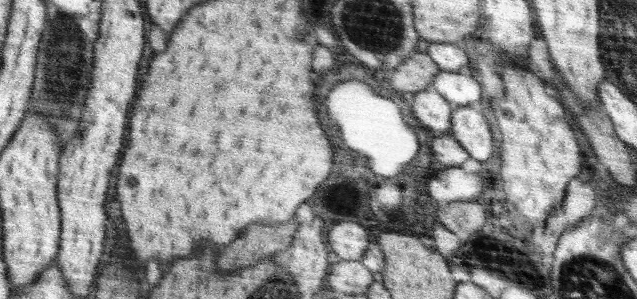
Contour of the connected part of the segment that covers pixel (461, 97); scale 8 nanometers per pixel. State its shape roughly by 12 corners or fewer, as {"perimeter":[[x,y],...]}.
{"perimeter":[[440,72],[431,84],[455,108],[484,105],[469,72]]}

